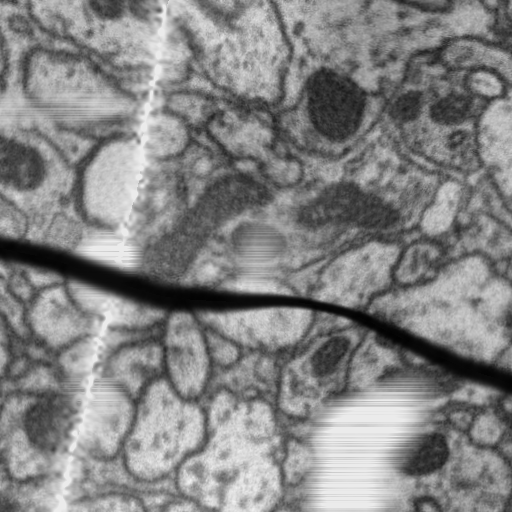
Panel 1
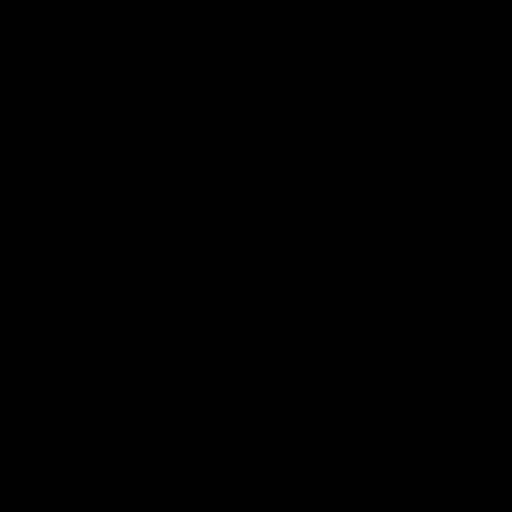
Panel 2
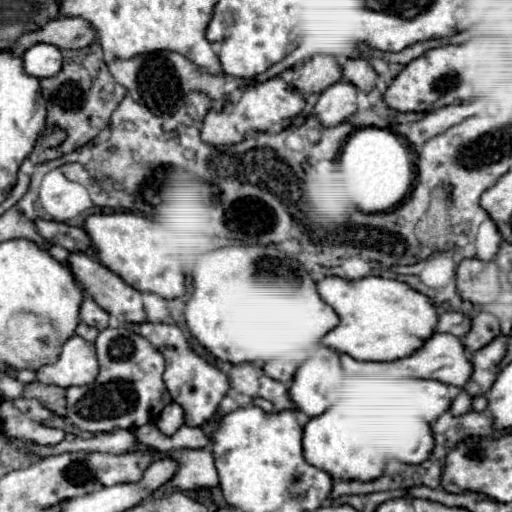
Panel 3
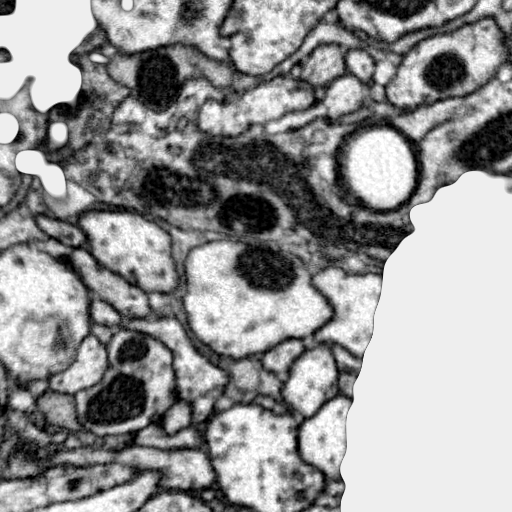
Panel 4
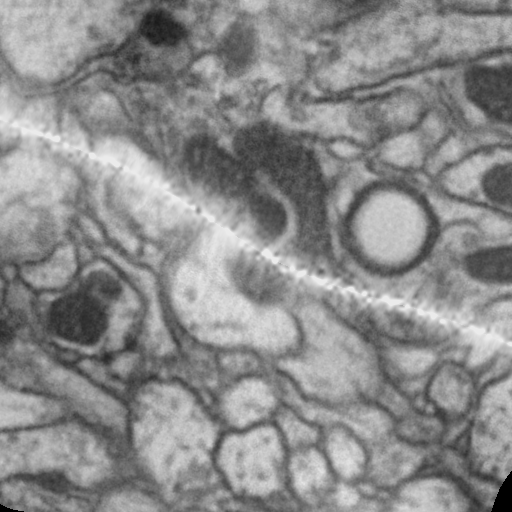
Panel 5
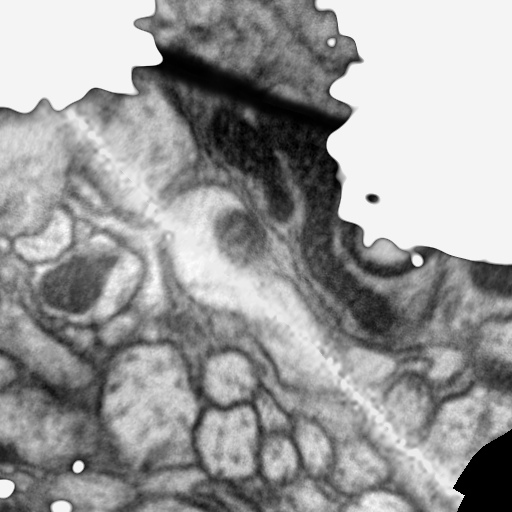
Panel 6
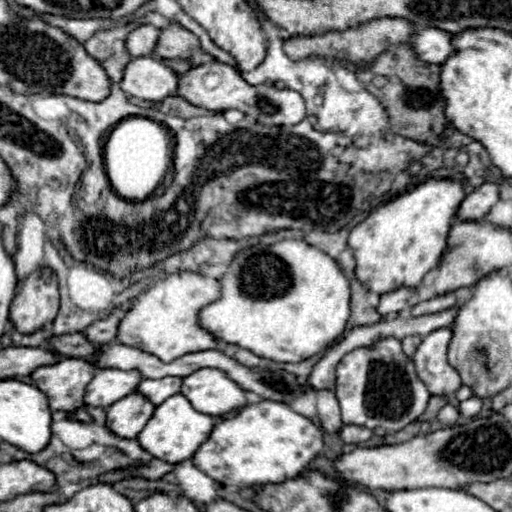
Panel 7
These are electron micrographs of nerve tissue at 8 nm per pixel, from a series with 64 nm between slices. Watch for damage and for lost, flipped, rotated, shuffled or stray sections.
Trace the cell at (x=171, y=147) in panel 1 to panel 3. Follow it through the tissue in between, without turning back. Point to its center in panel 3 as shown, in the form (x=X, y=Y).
(x=337, y=103)

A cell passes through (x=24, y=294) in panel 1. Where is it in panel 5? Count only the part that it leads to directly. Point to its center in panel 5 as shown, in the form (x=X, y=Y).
(x=416, y=428)

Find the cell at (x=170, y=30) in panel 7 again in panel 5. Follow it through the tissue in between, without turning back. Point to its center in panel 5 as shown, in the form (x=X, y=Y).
(x=403, y=109)

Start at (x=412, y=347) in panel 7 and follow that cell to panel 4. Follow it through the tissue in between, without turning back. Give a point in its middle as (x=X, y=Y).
(x=104, y=333)

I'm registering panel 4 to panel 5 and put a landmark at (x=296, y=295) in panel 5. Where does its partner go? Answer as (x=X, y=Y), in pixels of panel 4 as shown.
(x=302, y=270)

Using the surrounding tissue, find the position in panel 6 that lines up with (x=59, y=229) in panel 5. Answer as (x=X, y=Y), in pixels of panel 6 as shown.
(x=57, y=203)

